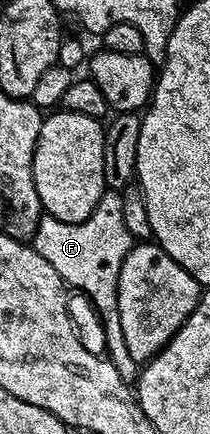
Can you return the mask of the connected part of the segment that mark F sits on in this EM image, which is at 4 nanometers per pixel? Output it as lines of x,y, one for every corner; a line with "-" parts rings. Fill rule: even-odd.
107,189
100,196
100,204
88,216
88,220
68,224
49,216
38,221
32,245
56,272
60,272
63,282
71,291
79,290
90,297
96,313
102,317
102,330
106,333
108,357
116,372
124,381
133,383
140,373
139,363
128,356
128,344
124,344
124,332
120,332
120,312
118,311
118,281
120,268
128,256
132,239
124,224
124,204
119,191

